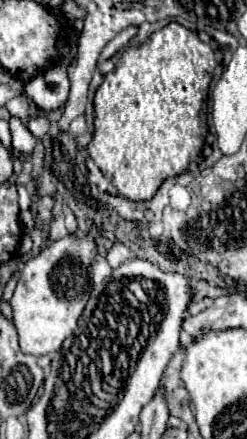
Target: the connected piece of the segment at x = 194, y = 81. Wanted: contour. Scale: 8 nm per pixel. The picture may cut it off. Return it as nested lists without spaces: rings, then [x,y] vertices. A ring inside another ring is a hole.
[[[168,23],[142,45],[128,47],[118,59],[116,69],[104,75],[94,97],[94,137],[88,153],[96,167],[112,179],[120,195],[130,201],[150,201],[166,179],[182,175],[190,163],[198,161],[208,133],[206,103],[214,69],[214,49],[200,41],[194,31],[178,23]]]

